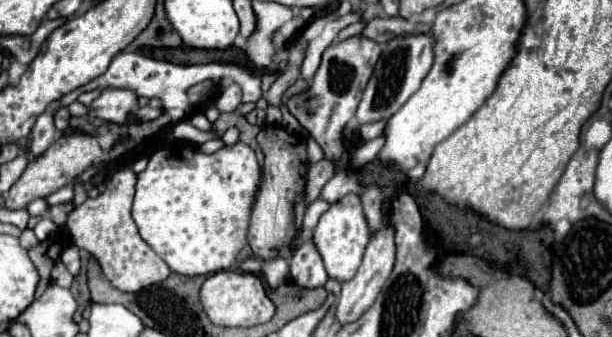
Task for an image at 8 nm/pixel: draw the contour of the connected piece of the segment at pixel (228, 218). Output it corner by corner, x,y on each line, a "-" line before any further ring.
245,142
223,146
213,154
203,154
197,148
183,148
181,152
161,148
151,154
147,168
137,174
131,216
139,236
167,262
171,272
189,278
213,274
233,268
237,254
247,244
247,226
259,184
261,168
255,152

